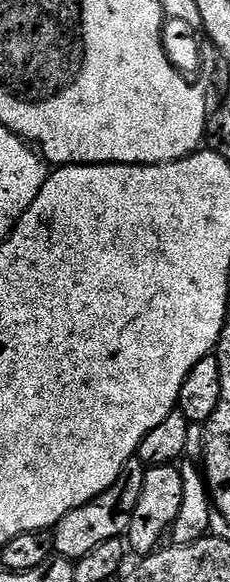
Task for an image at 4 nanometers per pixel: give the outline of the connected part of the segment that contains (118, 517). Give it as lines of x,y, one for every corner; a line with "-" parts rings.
138,458
131,459
119,474
119,479
105,493
101,493
93,501
80,507
74,507
53,529
55,537
55,555
64,559
77,561
97,545
105,545
105,541
113,541
126,536
129,525
133,521
133,509
137,509
137,501
141,501
141,485
145,485
145,468

